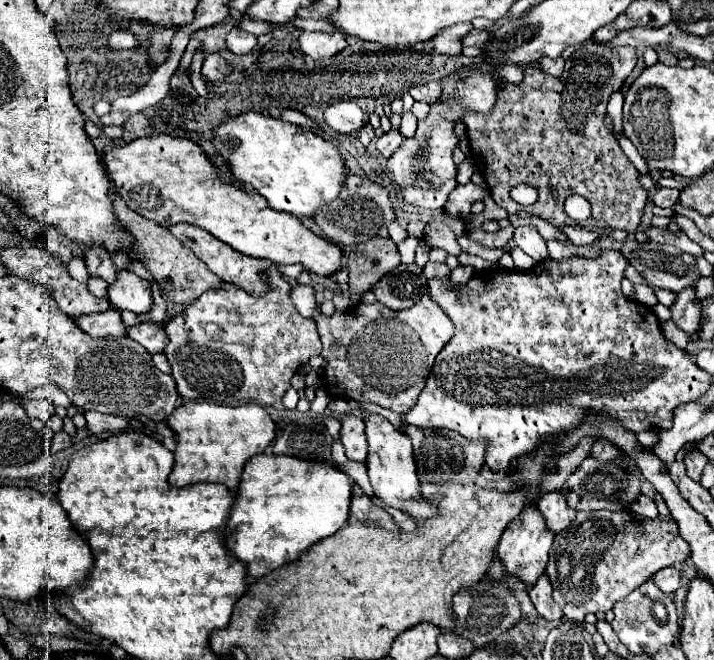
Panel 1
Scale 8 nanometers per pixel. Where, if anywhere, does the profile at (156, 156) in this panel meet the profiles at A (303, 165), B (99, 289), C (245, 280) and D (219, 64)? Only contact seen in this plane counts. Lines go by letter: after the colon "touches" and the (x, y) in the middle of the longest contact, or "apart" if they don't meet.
A: touches (265, 199)
B: apart
C: touches (223, 241)
D: apart

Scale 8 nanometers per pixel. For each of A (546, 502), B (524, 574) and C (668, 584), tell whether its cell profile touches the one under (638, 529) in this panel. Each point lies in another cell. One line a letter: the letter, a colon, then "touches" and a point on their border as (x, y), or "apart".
A: touches (569, 525)
B: touches (548, 553)
C: touches (663, 568)

